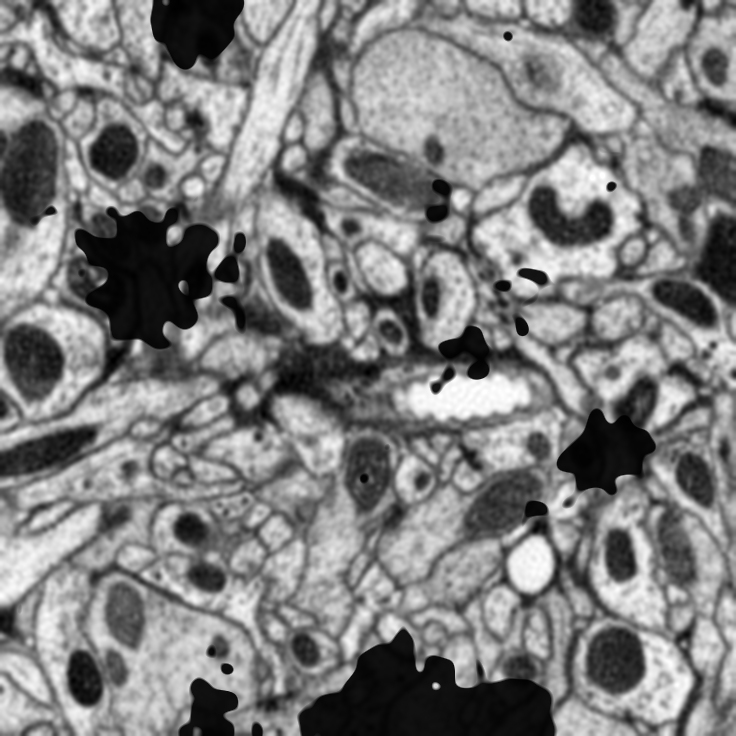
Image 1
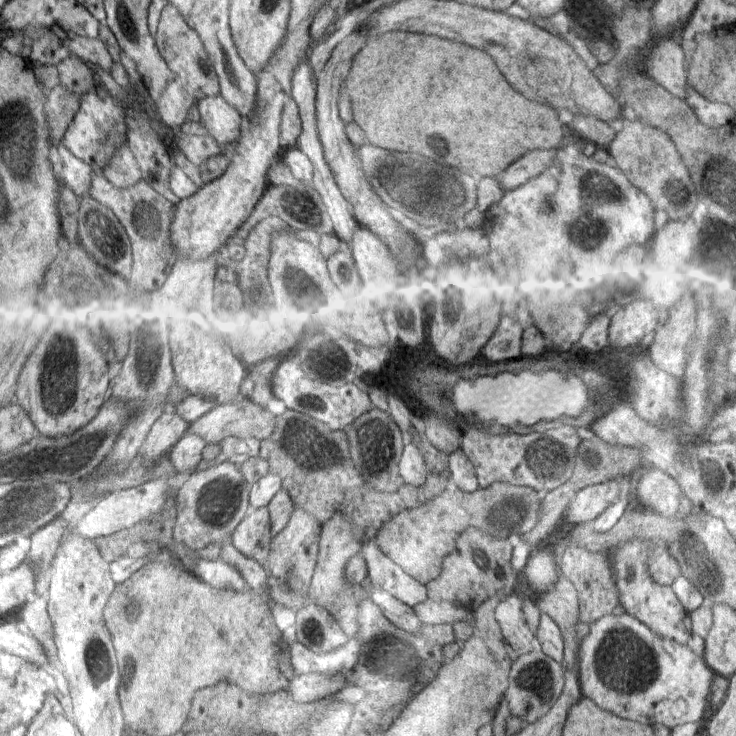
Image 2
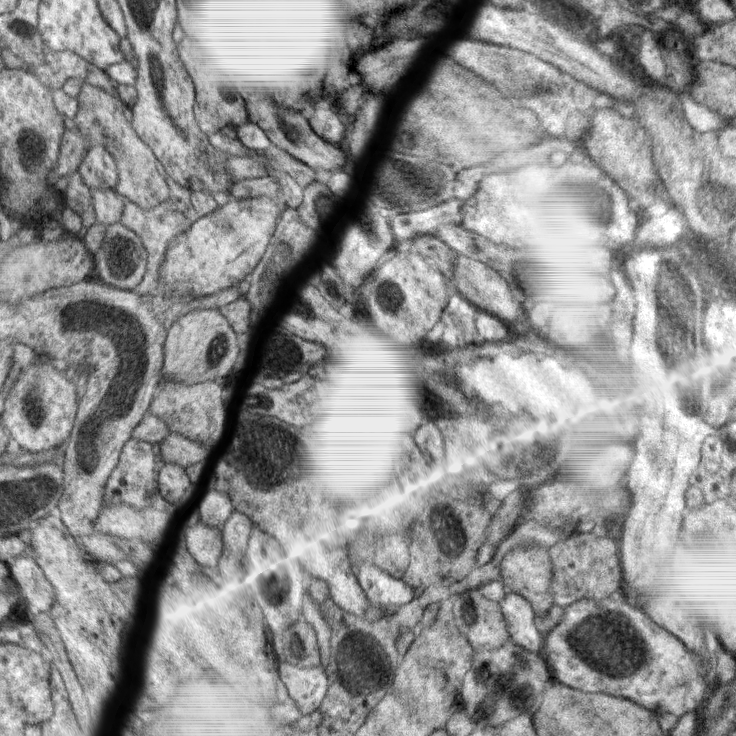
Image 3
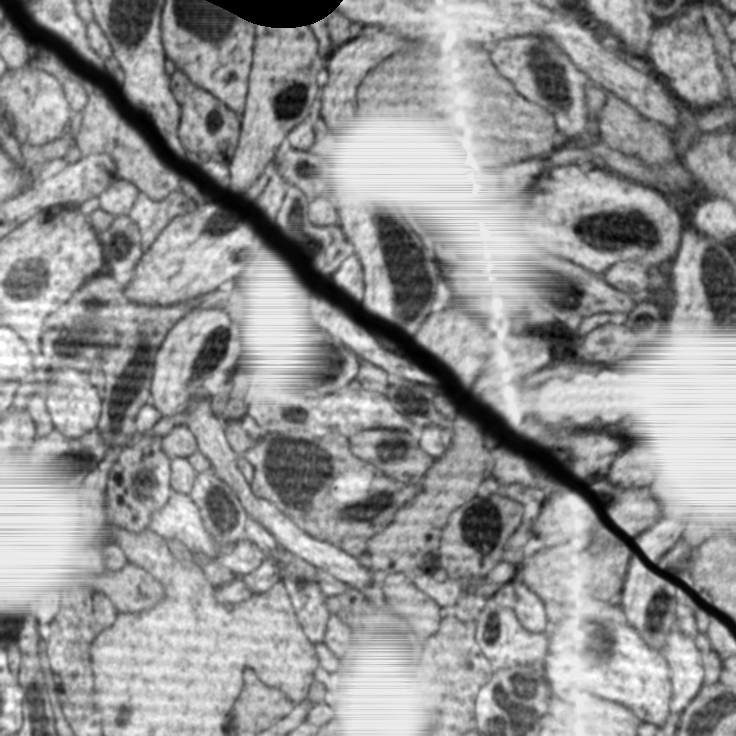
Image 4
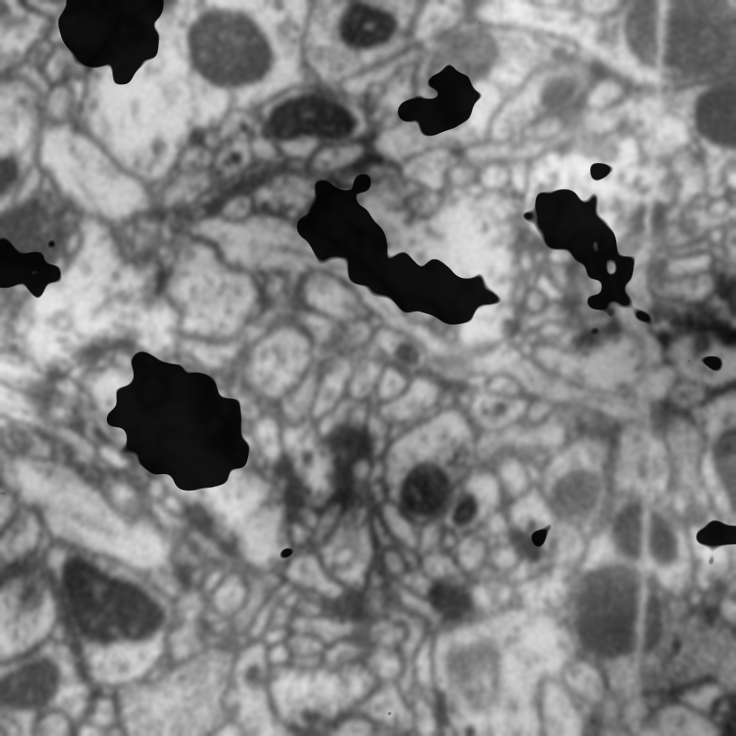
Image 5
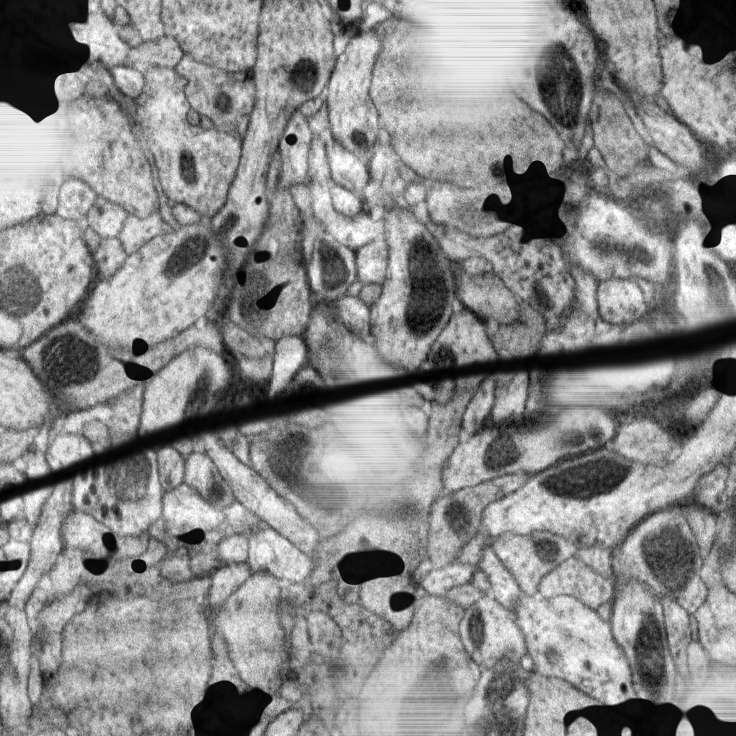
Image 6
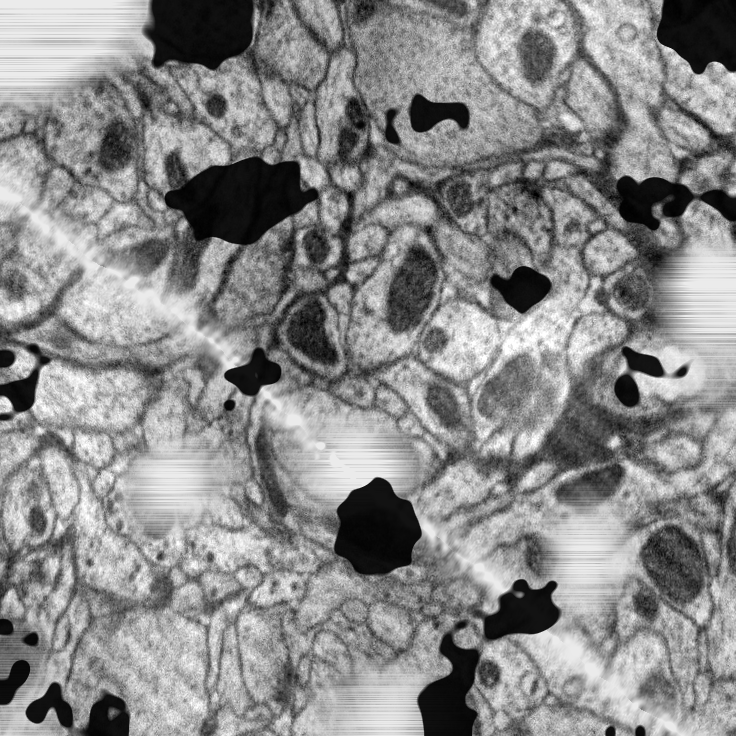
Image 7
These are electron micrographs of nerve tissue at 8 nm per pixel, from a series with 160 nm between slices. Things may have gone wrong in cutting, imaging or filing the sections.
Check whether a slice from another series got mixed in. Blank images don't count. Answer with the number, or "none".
5

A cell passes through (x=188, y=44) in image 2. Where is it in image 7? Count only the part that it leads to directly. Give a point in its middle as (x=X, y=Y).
(x=226, y=91)

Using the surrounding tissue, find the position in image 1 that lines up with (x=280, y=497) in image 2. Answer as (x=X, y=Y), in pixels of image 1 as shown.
(x=268, y=534)

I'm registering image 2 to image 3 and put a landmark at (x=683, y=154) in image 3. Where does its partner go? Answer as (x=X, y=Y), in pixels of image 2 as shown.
(x=703, y=152)

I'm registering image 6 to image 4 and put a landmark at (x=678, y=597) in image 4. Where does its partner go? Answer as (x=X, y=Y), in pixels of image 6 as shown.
(x=665, y=600)

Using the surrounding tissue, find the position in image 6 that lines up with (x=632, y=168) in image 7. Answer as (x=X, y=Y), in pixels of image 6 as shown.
(x=638, y=197)

